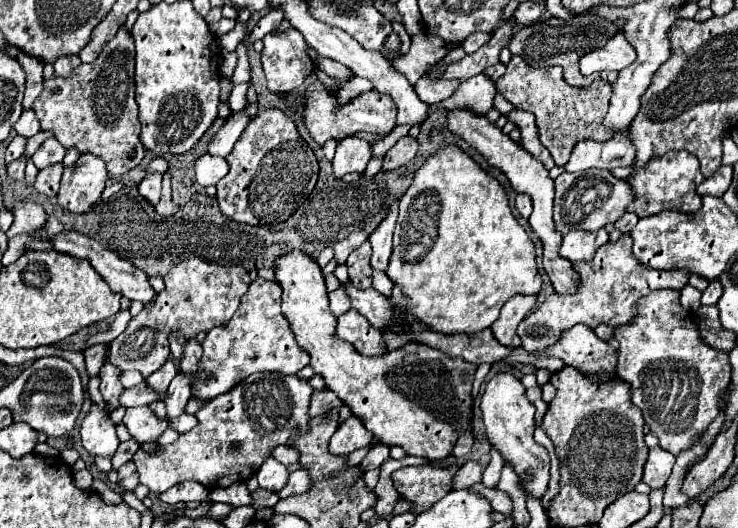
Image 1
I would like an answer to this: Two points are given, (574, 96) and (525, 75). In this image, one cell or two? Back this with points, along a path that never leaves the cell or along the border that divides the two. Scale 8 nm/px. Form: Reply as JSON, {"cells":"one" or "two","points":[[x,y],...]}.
{"cells":"one","points":[[550,85]]}

